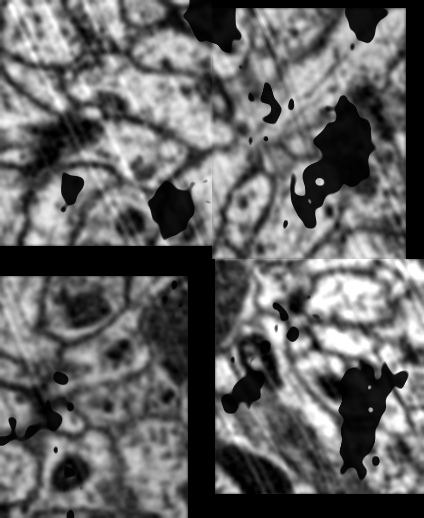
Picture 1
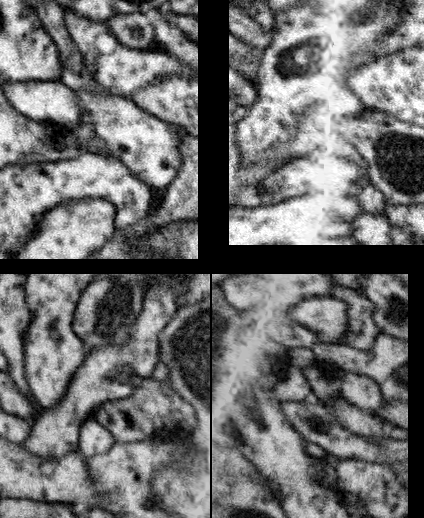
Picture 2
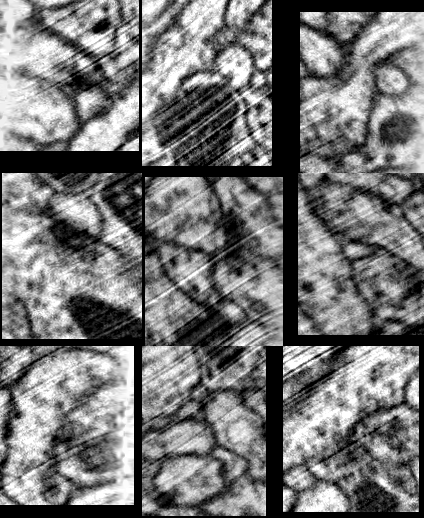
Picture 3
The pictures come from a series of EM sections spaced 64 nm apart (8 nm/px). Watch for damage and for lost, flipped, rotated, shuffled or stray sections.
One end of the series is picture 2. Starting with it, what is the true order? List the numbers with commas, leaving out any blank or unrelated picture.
2, 3, 1

